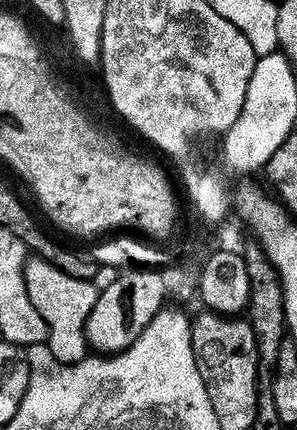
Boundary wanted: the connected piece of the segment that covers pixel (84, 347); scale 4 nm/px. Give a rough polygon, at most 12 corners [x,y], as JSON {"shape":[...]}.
{"shape":[[39,258],[26,294],[60,364],[89,355],[84,327],[98,288]]}

